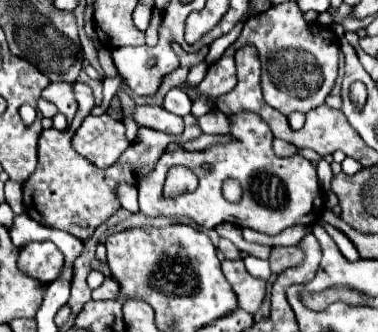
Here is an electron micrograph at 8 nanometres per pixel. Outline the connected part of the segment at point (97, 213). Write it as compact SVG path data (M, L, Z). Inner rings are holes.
M74 83L74 95L76 95L76 101L78 101L78 113L76 113L74 121L68 125L66 131L58 131L58 129L44 129L42 131L42 137L38 141L38 165L36 165L36 171L28 177L28 181L22 185L22 189L24 189L24 211L26 211L26 215L30 215L34 221L38 221L44 227L60 229L60 231L66 231L66 233L86 241L86 239L92 237L92 233L94 233L94 229L98 225L102 225L106 219L110 219L122 207L120 201L118 201L118 185L120 183L130 183L130 185L138 187L148 177L148 173L152 173L154 163L164 153L164 147L170 141L172 143L194 141L194 139L198 139L202 135L202 129L198 127L198 119L192 113L184 117L186 129L184 129L182 135L168 135L168 133L162 133L162 131L156 131L156 129L150 129L150 127L138 127L136 141L120 155L120 161L116 161L112 167L100 169L96 165L90 165L90 161L86 161L82 155L78 155L72 149L72 145L70 145L68 133L74 133L74 129L78 129L78 125L84 121L84 117L90 115L90 111L94 109L94 95L92 95L92 89L88 85Z

